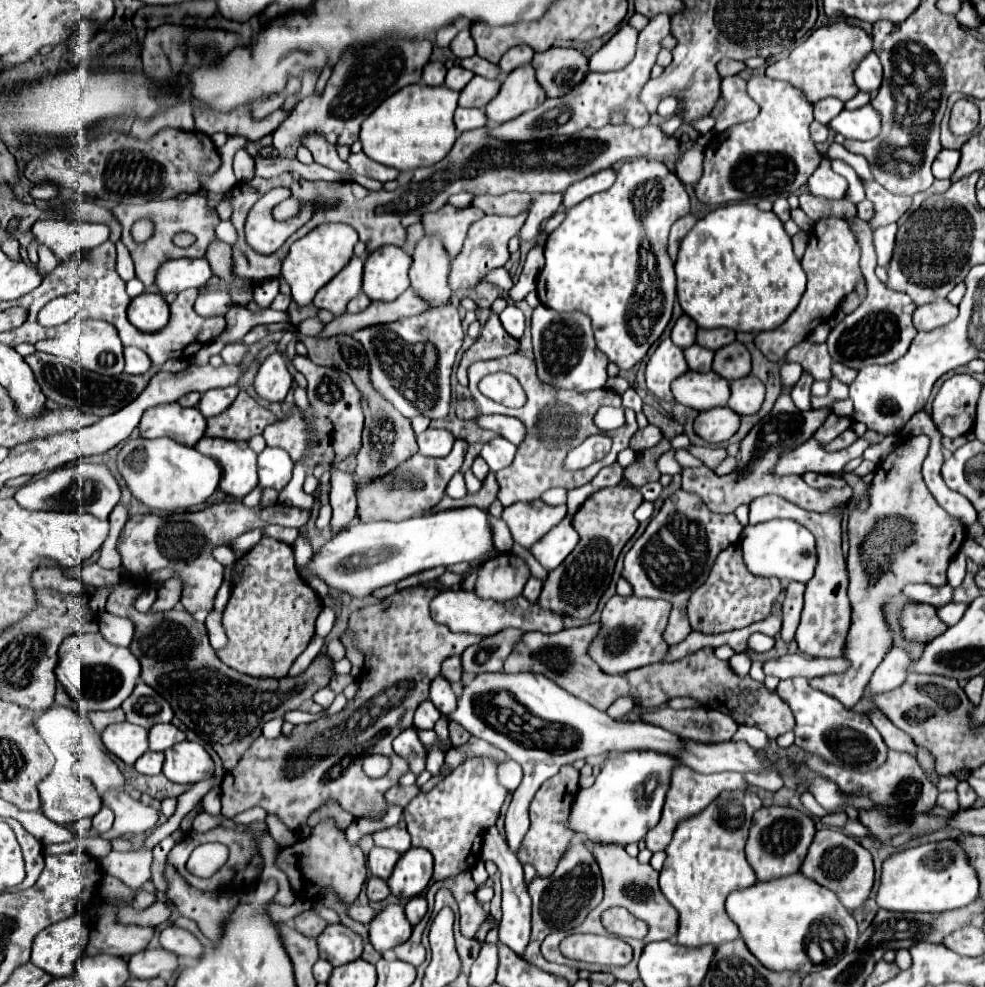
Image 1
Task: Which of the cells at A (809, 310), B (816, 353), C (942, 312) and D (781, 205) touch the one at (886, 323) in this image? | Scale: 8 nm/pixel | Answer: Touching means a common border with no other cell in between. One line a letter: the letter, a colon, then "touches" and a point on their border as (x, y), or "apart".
A: touches (858, 245)
B: touches (828, 352)
C: touches (912, 320)
D: apart

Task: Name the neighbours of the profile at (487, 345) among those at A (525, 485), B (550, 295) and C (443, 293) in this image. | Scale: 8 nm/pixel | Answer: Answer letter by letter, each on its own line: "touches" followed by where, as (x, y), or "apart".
A: touches (510, 354)
B: apart
C: apart

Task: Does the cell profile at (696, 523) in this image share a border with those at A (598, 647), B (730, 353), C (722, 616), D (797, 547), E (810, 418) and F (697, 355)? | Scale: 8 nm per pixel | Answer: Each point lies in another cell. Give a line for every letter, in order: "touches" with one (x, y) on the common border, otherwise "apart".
A: touches (668, 616)
B: apart
C: touches (703, 583)
D: touches (740, 534)
E: touches (705, 503)
F: apart

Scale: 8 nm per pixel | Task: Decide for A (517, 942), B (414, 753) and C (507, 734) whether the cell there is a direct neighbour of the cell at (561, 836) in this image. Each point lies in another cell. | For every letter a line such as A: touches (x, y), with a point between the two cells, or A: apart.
A: touches (518, 859)
B: apart
C: touches (528, 812)

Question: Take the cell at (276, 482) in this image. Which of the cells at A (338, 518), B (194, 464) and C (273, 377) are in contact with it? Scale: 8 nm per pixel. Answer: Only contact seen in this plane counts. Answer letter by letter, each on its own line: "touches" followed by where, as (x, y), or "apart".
A: apart
B: apart
C: apart

